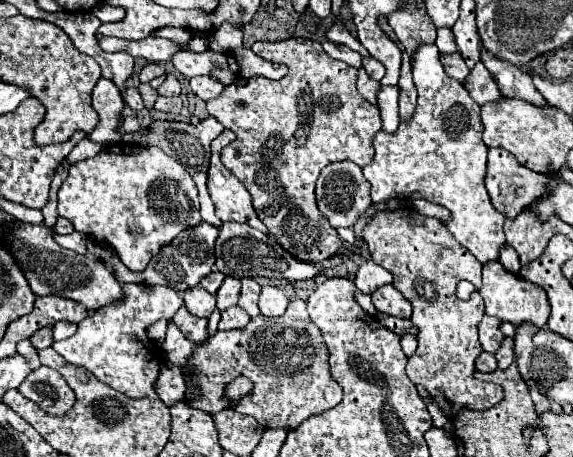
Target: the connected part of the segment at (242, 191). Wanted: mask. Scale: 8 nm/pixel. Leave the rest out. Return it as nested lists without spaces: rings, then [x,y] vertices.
[[[224,130],[214,142],[212,142],[212,158],[210,158],[210,170],[208,170],[208,190],[216,206],[216,216],[226,222],[242,222],[248,224],[264,234],[268,234],[262,220],[256,216],[256,210],[252,206],[250,192],[246,186],[240,184],[240,180],[220,162],[220,152],[224,146],[228,146],[236,138],[234,132]]]

